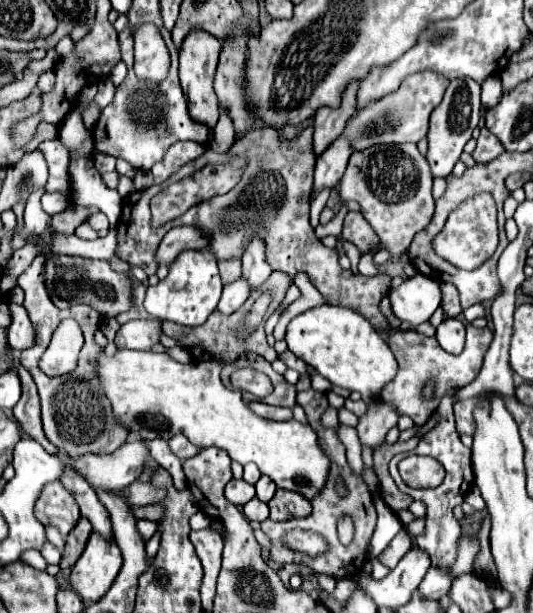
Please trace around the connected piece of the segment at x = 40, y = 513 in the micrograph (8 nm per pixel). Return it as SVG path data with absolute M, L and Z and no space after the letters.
M60 483L46 485L36 503L34 513L44 525L58 527L62 535L68 535L68 531L72 531L72 527L80 519L80 511L74 503L74 497Z

